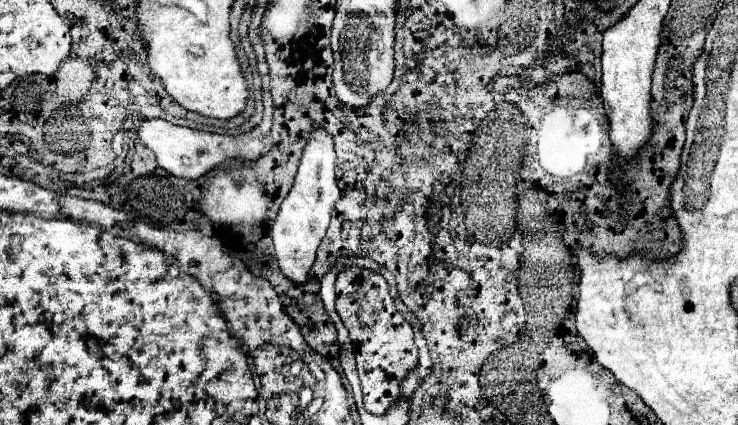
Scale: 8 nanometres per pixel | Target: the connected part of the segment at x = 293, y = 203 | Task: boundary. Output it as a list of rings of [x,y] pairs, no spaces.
[[[312,123],[308,133],[306,147],[302,151],[300,167],[294,179],[294,185],[288,197],[282,201],[276,223],[272,227],[274,251],[280,265],[280,271],[292,279],[294,283],[304,283],[306,275],[316,259],[316,249],[326,235],[330,225],[330,215],[340,199],[340,189],[336,185],[336,153],[334,153],[334,139],[332,135],[318,123]]]

